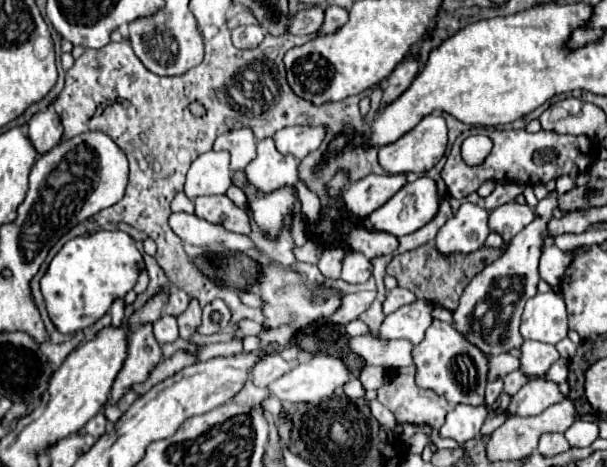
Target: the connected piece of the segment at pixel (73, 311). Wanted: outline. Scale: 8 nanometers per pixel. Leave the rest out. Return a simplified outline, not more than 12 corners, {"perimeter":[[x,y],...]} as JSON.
{"perimeter":[[124,231],[70,239],[40,281],[60,333],[102,319],[144,269]]}

